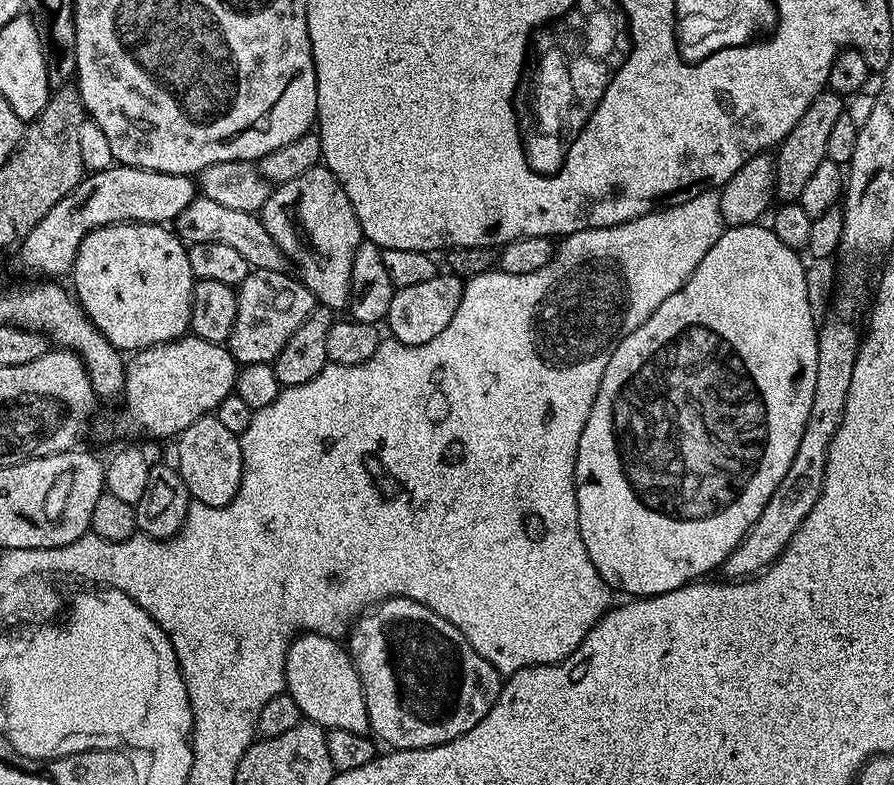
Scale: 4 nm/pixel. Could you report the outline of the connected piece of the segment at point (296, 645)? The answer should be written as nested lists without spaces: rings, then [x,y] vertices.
[[[316,632],[297,635],[288,645],[284,659],[284,687],[287,695],[298,702],[303,719],[313,720],[326,730],[354,730],[354,734],[369,731],[362,682],[347,647],[339,639],[320,636]]]

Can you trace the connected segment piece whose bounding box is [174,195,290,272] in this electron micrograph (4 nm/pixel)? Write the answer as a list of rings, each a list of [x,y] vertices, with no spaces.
[[[197,195],[196,199],[190,202],[190,206],[186,206],[186,210],[182,210],[176,216],[174,231],[181,240],[189,245],[202,242],[223,242],[233,250],[238,250],[238,254],[242,254],[242,258],[246,258],[249,269],[289,271],[288,256],[280,249],[278,242],[274,242],[274,238],[270,238],[270,234],[266,234],[266,226],[260,221],[257,213],[230,210],[219,202],[210,202],[210,198]]]

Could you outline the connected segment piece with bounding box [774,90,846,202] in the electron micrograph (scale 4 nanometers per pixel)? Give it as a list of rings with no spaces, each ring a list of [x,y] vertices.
[[[831,90],[819,92],[814,102],[806,106],[806,114],[802,114],[794,130],[790,130],[790,134],[778,145],[774,159],[776,161],[776,196],[781,201],[795,201],[799,197],[802,186],[806,186],[806,182],[814,174],[814,170],[818,170],[818,166],[822,166],[822,162],[828,159],[826,145],[830,143],[830,130],[834,122],[838,122],[838,118],[845,115],[844,104],[846,104],[845,97],[839,96],[837,92]]]

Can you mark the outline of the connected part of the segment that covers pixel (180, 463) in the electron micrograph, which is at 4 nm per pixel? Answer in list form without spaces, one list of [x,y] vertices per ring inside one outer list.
[[[209,414],[190,422],[190,426],[180,432],[175,444],[174,467],[180,473],[182,482],[186,482],[189,497],[195,503],[226,506],[236,497],[244,473],[240,437],[237,433],[226,430],[226,426],[218,422],[215,414]]]

